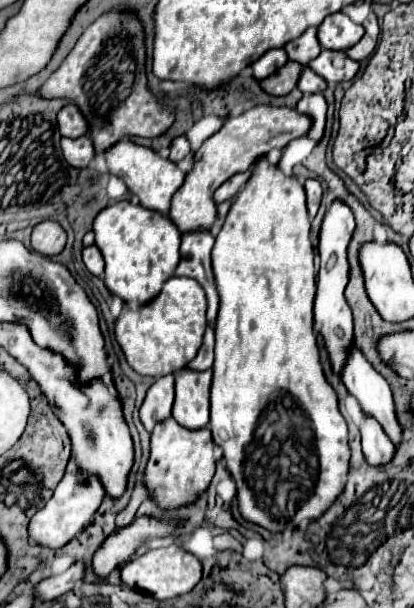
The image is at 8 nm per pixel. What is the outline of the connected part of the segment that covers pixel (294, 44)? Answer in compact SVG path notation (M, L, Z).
M308 28L302 36L298 36L298 40L290 40L290 44L284 44L284 50L288 54L288 60L306 66L322 52L322 46L316 38L316 28Z

